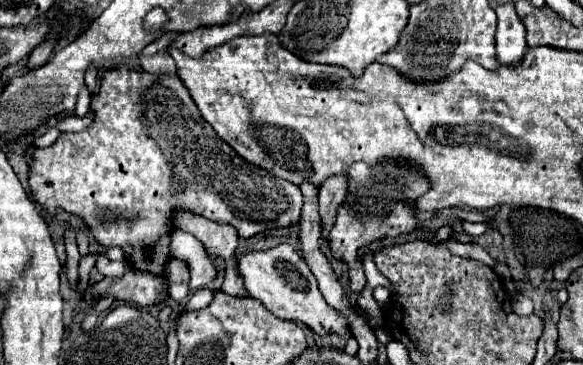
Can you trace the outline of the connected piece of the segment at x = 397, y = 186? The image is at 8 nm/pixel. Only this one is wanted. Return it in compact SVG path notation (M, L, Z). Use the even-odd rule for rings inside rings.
M353 163L349 175L351 175L351 181L347 185L349 193L345 197L343 207L339 207L337 223L329 233L329 243L335 257L343 259L349 265L351 291L359 293L365 287L365 275L363 275L361 259L357 257L357 249L367 247L377 239L397 237L405 231L417 229L415 199L427 191L429 183L415 169L395 163L391 165L385 163L383 167L375 167L375 169L367 167L365 163Z

